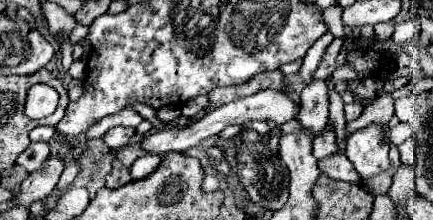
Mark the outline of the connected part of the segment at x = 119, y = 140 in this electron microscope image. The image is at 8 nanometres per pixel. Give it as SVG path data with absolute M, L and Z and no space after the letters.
M115 126L115 128L111 128L111 130L105 132L103 142L105 142L105 146L109 146L109 148L123 148L123 146L129 144L129 140L131 140L133 134L135 134L135 128Z

